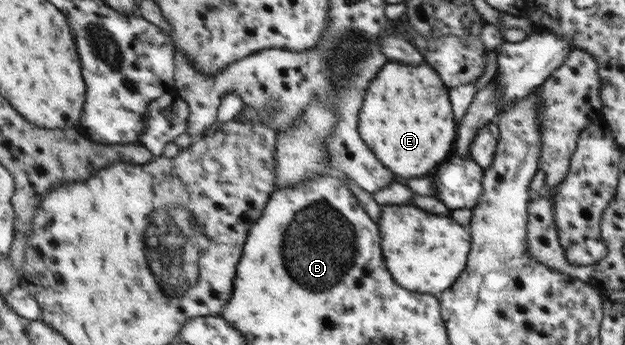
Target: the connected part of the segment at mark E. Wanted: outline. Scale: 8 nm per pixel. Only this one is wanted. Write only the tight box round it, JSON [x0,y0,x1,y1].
[363,61,458,177]

